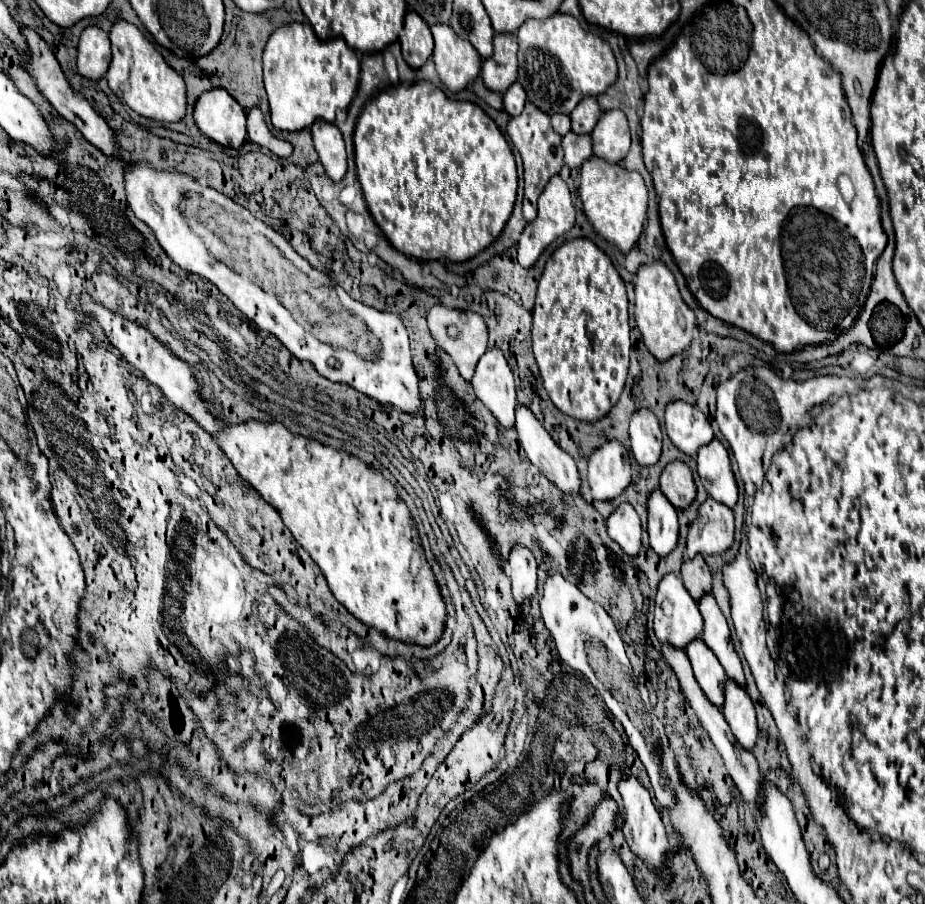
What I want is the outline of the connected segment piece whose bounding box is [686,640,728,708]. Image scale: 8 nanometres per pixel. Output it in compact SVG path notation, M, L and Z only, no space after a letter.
M702 640L690 642L686 646L686 656L692 664L694 678L698 686L702 688L704 696L718 708L724 706L724 686L726 686L726 674L722 674L722 666L718 666L718 658L714 658L714 652L708 650L708 646Z

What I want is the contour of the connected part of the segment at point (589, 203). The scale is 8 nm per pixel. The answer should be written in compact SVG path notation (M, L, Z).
M598 156L586 160L580 168L580 198L584 204L584 214L594 226L594 230L624 254L628 254L644 228L648 210L648 190L638 172L630 172L618 164L610 164Z

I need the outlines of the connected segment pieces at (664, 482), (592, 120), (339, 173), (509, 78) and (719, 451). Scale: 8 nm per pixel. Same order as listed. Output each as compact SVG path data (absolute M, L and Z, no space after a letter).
M670 462L660 476L662 494L676 506L686 508L696 498L696 484L690 468L684 462Z
M582 98L582 102L572 110L572 132L574 134L590 134L600 118L602 110L596 102L596 98Z
M318 120L312 124L310 132L326 174L334 182L340 182L346 174L346 150L344 150L344 140L340 130L330 122Z
M514 34L494 36L494 56L482 62L482 80L488 90L504 94L518 76L518 42Z
M712 440L708 446L702 446L696 460L698 476L710 498L726 504L728 508L734 508L738 502L738 484L732 474L726 448L718 440Z

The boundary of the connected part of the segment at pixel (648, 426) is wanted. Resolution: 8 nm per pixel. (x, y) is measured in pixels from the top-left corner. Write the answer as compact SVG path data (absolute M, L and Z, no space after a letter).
M642 408L630 420L632 454L640 466L652 466L662 454L662 430L656 416Z

